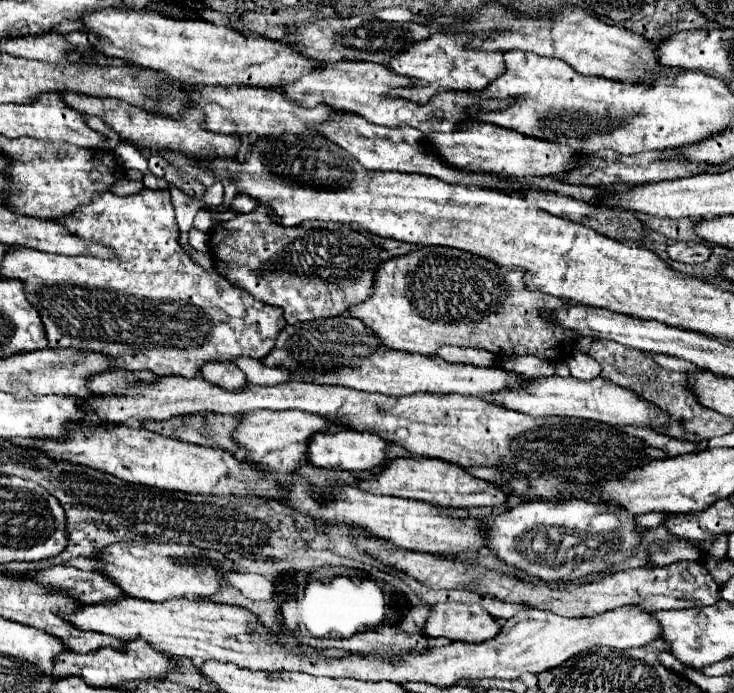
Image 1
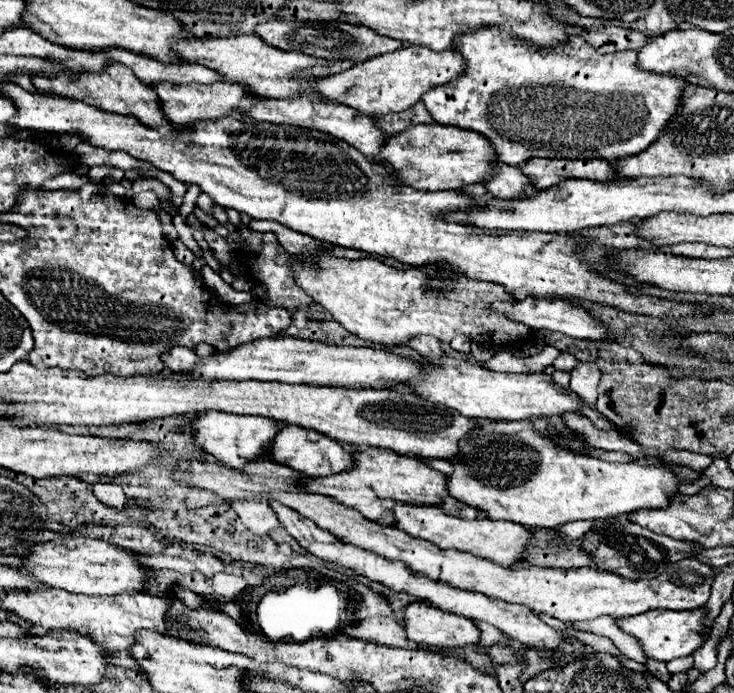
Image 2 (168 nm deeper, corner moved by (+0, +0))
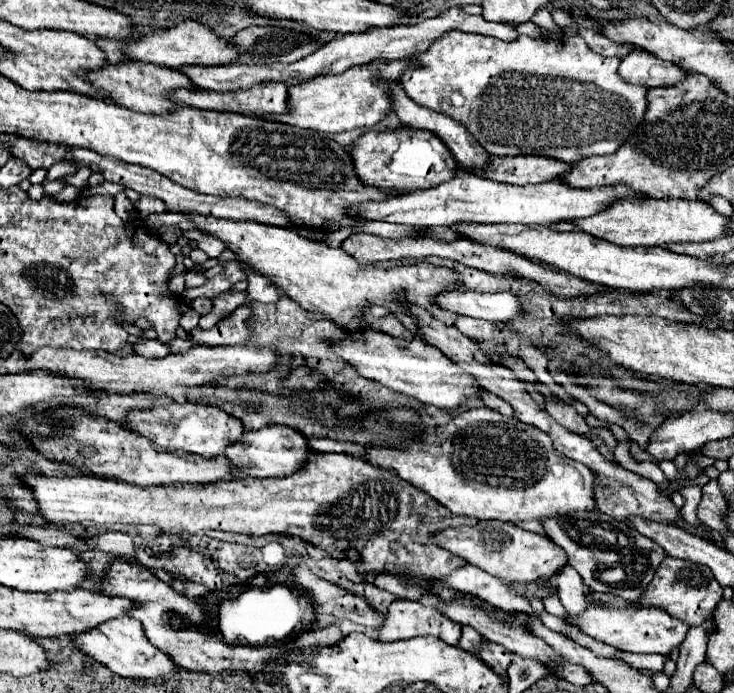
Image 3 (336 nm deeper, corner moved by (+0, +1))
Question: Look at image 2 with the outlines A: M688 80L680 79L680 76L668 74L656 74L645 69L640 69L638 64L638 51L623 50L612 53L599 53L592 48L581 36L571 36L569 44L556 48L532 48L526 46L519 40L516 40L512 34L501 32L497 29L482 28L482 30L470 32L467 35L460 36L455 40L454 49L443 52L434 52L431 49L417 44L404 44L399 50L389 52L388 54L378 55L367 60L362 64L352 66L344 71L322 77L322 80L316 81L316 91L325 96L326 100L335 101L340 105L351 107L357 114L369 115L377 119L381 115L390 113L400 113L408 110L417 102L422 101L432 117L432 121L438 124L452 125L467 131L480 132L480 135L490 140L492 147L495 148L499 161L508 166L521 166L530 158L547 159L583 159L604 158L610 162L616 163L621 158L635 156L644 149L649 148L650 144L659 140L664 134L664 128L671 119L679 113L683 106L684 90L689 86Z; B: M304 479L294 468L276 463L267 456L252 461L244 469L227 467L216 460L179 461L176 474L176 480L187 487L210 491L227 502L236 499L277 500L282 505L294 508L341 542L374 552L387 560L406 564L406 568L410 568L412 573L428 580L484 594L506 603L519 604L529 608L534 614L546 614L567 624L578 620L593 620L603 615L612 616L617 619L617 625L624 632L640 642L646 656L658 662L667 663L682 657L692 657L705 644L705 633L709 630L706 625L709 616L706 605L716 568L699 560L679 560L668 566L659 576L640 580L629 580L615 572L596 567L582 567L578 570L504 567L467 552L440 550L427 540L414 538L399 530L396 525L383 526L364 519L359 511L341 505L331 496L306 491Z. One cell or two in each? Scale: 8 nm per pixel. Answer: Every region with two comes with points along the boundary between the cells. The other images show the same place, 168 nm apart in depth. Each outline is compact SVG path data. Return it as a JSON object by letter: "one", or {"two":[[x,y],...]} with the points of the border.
{"A":{"two":[[454,49],[465,61],[463,73],[457,79],[435,85],[420,98],[421,100]]},"B":{"two":[[705,607],[682,610],[655,608],[617,619]]}}

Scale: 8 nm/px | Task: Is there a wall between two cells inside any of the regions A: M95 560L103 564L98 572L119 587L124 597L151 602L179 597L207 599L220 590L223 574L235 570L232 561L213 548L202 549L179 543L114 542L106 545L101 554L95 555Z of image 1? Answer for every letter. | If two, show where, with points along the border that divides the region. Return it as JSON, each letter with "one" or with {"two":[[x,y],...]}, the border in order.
{"A":"one"}

